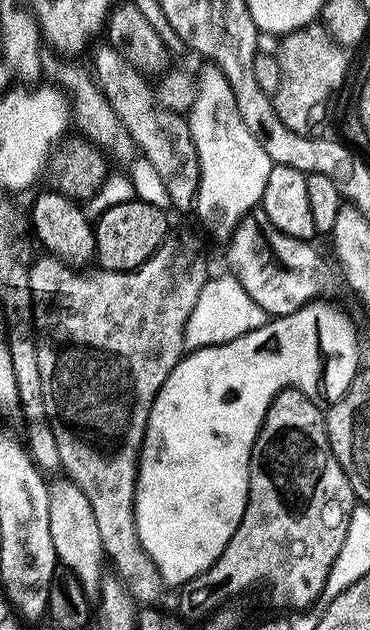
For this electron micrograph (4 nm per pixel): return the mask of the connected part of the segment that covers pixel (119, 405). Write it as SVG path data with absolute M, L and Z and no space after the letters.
M181 228L178 232L177 229L170 231L157 253L134 272L96 270L86 274L48 254L42 255L42 260L31 268L39 371L47 418L62 458L61 467L64 475L83 490L87 502L91 502L108 563L113 563L112 571L117 579L141 606L160 605L167 586L139 542L135 522L137 467L155 398L159 398L159 390L163 390L175 366L187 355L187 322L195 310L195 302L199 302L199 294L203 294L211 279L204 252L204 242L191 229Z

